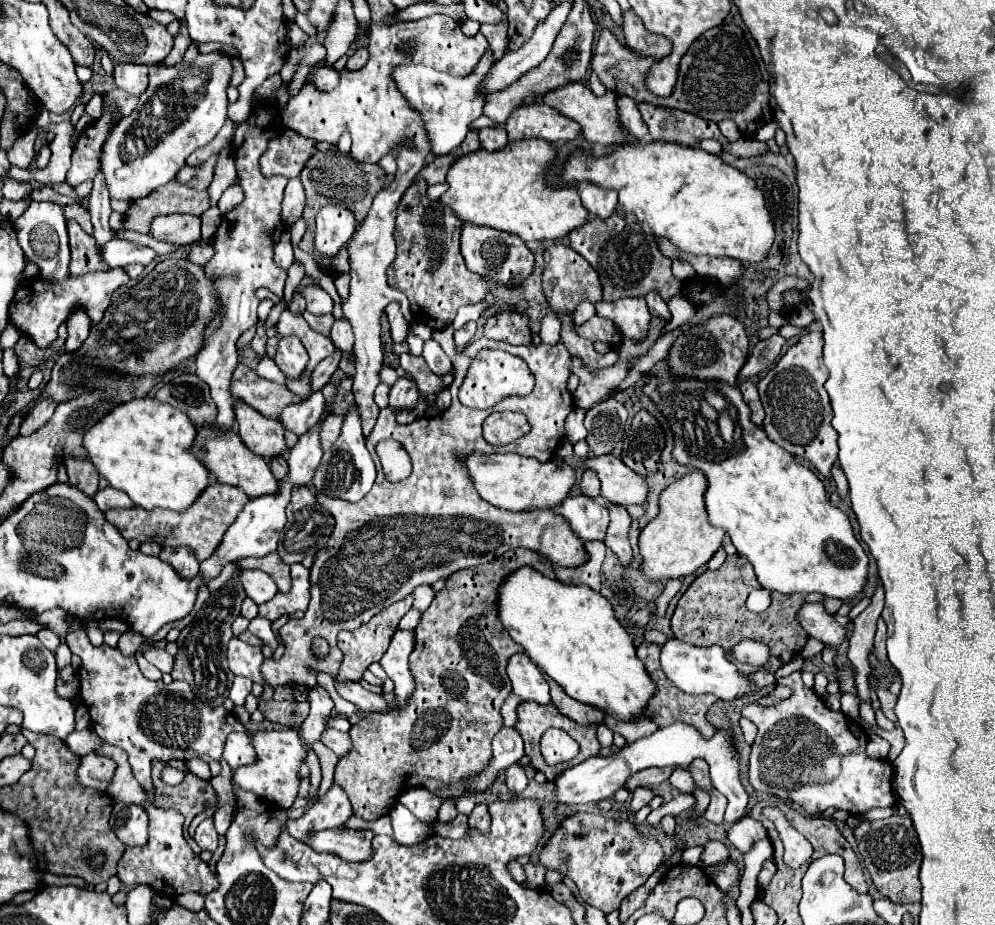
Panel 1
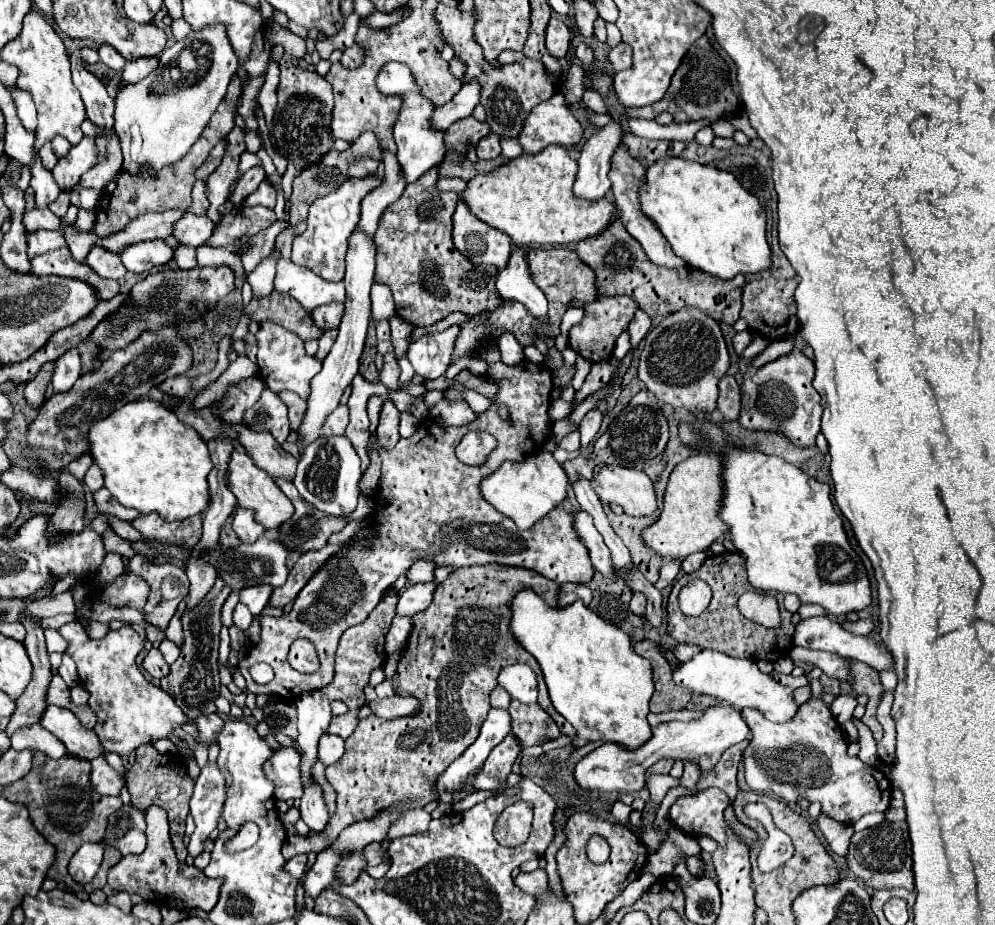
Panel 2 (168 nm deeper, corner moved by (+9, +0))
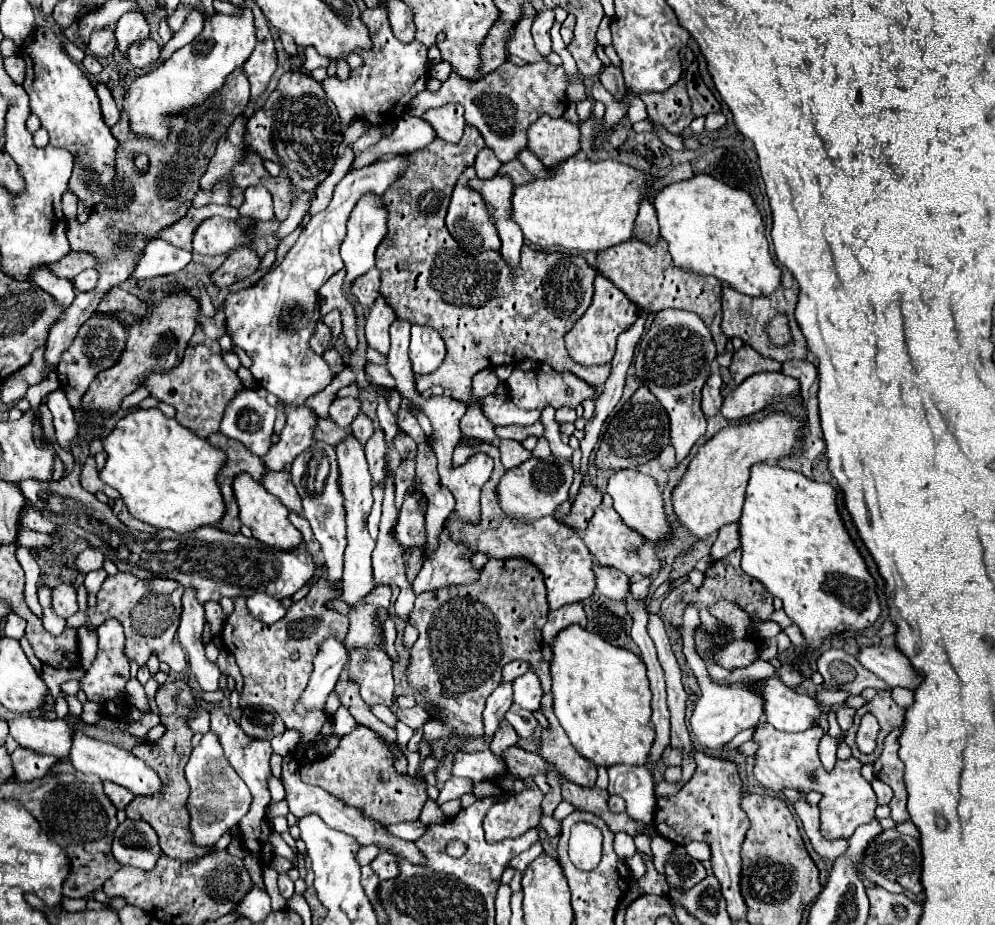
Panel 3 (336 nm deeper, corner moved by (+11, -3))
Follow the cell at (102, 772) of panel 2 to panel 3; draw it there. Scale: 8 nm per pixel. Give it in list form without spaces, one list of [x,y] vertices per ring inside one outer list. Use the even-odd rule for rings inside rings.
[[[104,782],[104,792],[118,810],[124,810],[134,800],[134,794],[128,794],[128,790],[124,790],[122,786],[116,786],[114,782]]]

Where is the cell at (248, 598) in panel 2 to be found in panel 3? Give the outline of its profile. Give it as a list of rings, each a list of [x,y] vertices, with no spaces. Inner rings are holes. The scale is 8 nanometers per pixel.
[[[254,594],[252,598],[248,598],[248,610],[256,620],[262,620],[266,624],[274,624],[286,614],[286,608],[282,606],[282,602],[268,594]]]

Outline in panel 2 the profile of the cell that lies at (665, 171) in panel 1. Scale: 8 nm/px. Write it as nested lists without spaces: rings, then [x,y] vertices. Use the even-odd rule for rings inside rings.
[[[664,157],[654,161],[646,169],[646,181],[640,183],[638,195],[642,213],[662,231],[674,253],[686,259],[690,267],[706,271],[720,279],[732,279],[738,273],[750,275],[764,271],[770,265],[770,245],[766,241],[766,213],[758,199],[750,195],[732,173],[688,161],[684,157]]]

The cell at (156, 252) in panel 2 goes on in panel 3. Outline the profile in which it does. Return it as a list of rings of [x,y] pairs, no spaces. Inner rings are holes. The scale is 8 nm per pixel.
[[[156,240],[148,244],[148,250],[144,250],[144,258],[136,264],[134,278],[154,278],[154,276],[166,276],[182,270],[192,260],[192,254],[186,250],[180,250],[172,246],[170,242]]]

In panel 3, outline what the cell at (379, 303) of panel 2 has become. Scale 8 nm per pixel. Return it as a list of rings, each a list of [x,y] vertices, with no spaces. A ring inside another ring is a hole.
[[[374,268],[374,270],[368,270],[366,274],[358,276],[356,282],[352,282],[350,290],[358,298],[358,302],[364,308],[368,308],[378,298],[378,294],[380,294],[378,288],[380,288],[380,272],[378,272],[378,268]]]

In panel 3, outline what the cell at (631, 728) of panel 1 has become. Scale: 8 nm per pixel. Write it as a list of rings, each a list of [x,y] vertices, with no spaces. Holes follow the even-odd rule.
[[[758,724],[754,740],[760,744],[756,752],[754,776],[764,788],[780,792],[782,788],[794,788],[800,792],[822,792],[820,800],[820,832],[826,840],[850,838],[860,824],[868,824],[874,818],[876,794],[872,786],[862,778],[858,760],[838,760],[832,772],[824,772],[818,760],[818,742],[822,738],[822,728],[812,726],[812,730],[790,734],[780,732],[772,724]]]

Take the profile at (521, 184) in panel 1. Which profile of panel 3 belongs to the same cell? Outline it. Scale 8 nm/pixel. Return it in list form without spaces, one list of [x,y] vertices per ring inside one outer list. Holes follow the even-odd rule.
[[[570,158],[560,168],[552,170],[554,176],[534,182],[528,182],[524,186],[514,188],[512,198],[512,218],[522,228],[522,234],[528,242],[544,248],[544,250],[578,250],[578,252],[602,252],[610,246],[616,246],[620,242],[626,242],[634,236],[634,222],[638,216],[640,200],[646,198],[646,194],[658,192],[658,184],[654,182],[652,174],[646,170],[636,170],[632,166],[624,166],[616,160],[578,160]]]

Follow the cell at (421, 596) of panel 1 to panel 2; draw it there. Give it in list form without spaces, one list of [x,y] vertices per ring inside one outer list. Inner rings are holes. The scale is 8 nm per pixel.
[[[420,559],[418,563],[414,563],[406,575],[408,585],[416,585],[416,583],[430,583],[434,579],[434,565],[426,559]]]

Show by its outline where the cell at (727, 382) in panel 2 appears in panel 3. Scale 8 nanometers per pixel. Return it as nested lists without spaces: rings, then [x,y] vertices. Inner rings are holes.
[[[710,374],[702,390],[702,410],[706,416],[714,416],[720,412],[720,406],[722,406],[722,378],[718,374]]]

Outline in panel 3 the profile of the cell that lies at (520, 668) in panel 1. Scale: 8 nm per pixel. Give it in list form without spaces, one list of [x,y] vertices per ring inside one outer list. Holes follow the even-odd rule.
[[[526,672],[524,676],[514,680],[514,702],[526,710],[538,710],[542,698],[542,686],[534,672]]]

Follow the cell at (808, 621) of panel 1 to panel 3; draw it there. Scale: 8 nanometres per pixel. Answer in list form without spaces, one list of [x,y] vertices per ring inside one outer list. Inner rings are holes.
[[[868,646],[858,654],[862,666],[882,678],[888,686],[900,686],[908,690],[916,690],[924,680],[910,664],[910,660],[896,648],[886,646]]]

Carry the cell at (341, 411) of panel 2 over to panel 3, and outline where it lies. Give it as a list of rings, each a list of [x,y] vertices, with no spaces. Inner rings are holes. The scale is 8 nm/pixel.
[[[336,398],[330,406],[330,418],[342,428],[348,428],[358,414],[360,414],[358,398]]]

